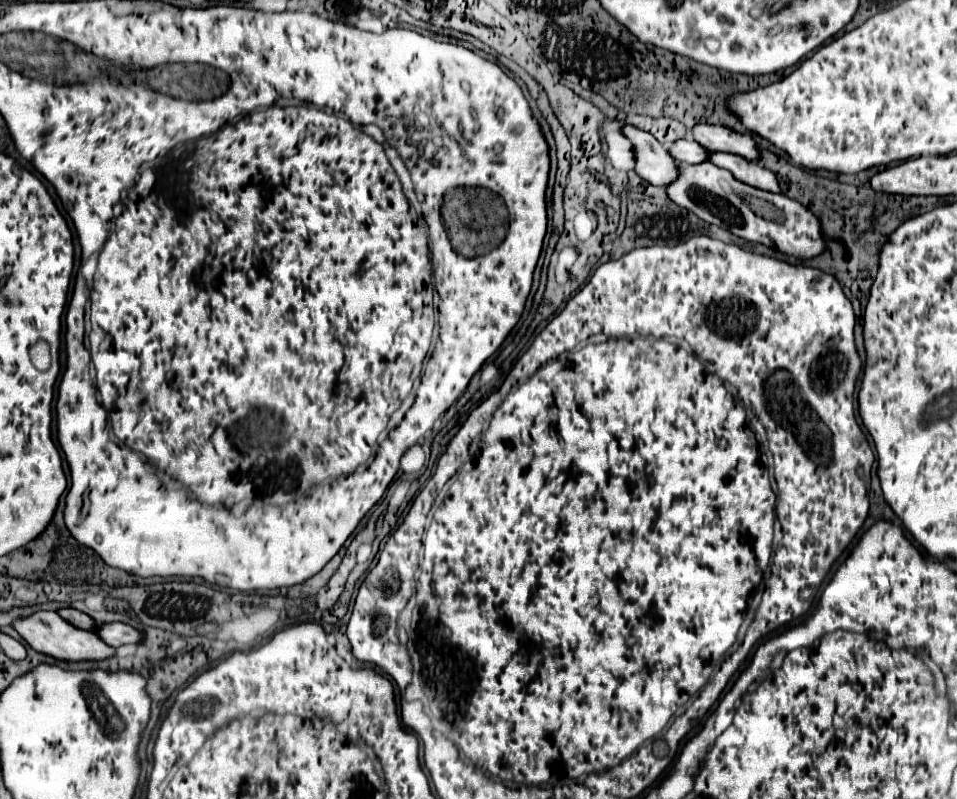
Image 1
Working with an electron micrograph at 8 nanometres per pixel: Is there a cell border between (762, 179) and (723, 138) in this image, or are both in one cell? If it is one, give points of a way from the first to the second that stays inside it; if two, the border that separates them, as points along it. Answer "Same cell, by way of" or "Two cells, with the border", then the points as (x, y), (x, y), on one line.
Two cells, with the border (709, 152), (726, 152), (727, 154), (741, 155), (744, 159), (758, 160)

